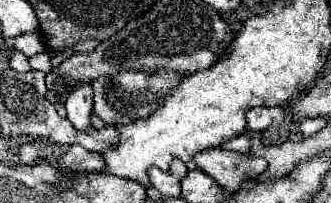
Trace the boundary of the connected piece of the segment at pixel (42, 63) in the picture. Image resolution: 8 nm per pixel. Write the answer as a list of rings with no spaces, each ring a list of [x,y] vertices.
[[[39,53],[39,55],[35,55],[35,57],[31,57],[29,59],[29,65],[33,67],[33,70],[43,71],[48,74],[53,69],[53,65],[51,65],[51,57],[47,55],[47,53]]]

